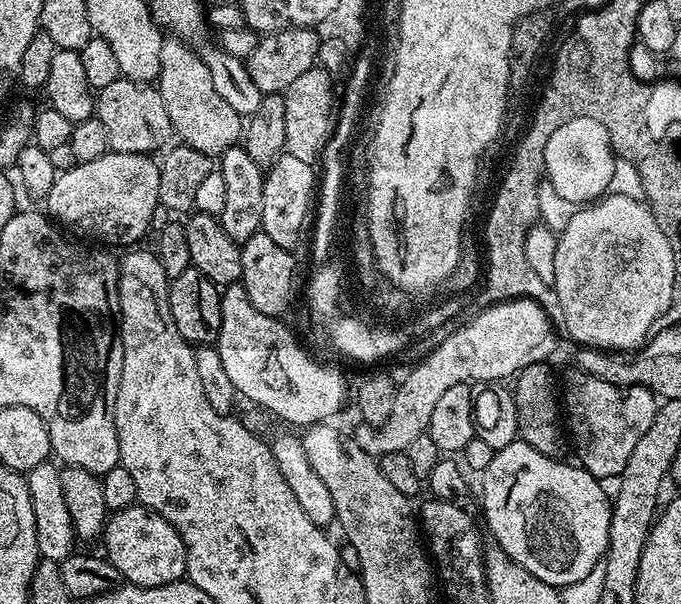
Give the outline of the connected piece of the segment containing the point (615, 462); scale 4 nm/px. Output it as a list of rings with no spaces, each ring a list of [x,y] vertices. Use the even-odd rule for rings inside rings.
[[[571,371],[565,374],[564,384],[562,380],[562,412],[566,417],[567,431],[570,433],[570,444],[576,447],[575,459],[579,467],[586,469],[601,482],[608,482],[611,476],[612,479],[619,478],[626,468],[630,454],[634,451],[634,446],[641,441],[646,430],[650,429],[658,407],[658,397],[651,390],[640,385],[614,386],[588,373]]]

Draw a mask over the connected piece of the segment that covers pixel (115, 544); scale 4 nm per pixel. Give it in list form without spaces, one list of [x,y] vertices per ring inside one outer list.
[[[139,502],[109,515],[108,522],[104,525],[103,544],[103,555],[115,566],[121,578],[138,588],[166,586],[185,579],[186,546],[178,530],[174,530],[166,518]]]

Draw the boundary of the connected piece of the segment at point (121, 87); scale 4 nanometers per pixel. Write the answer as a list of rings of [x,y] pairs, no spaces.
[[[119,79],[110,82],[110,86],[99,89],[95,93],[95,120],[102,122],[106,130],[106,138],[110,138],[110,149],[122,154],[156,154],[156,151],[173,135],[170,114],[166,114],[166,102],[162,102],[159,87],[152,84],[139,84],[133,80]]]

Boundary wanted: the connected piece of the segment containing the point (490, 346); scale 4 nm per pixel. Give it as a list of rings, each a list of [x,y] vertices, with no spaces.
[[[509,298],[500,303],[490,304],[488,308],[482,308],[476,316],[445,337],[441,345],[429,351],[424,356],[425,360],[404,381],[400,380],[395,385],[390,416],[386,418],[383,425],[376,427],[363,422],[357,423],[356,432],[354,431],[356,444],[362,446],[362,450],[373,454],[407,452],[410,442],[414,442],[414,438],[427,433],[430,413],[434,411],[438,397],[446,390],[450,390],[450,386],[471,385],[472,380],[504,382],[507,376],[508,379],[515,377],[516,373],[521,372],[526,366],[543,363],[550,359],[548,357],[555,352],[558,346],[558,340],[550,320],[549,313],[539,303],[525,298]]]

